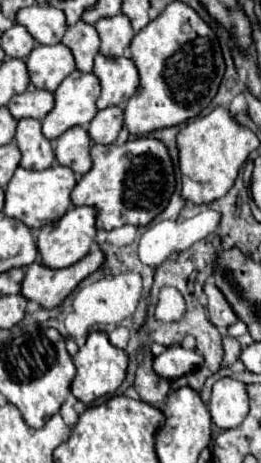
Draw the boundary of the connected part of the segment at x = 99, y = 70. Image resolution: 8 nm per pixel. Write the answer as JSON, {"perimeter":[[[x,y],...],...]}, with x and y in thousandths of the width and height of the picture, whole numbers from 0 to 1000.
{"perimeter":[[[368,119],[352,158],[375,166],[391,188],[391,201],[368,218],[375,235],[406,235],[429,227],[460,231],[529,192],[529,149],[483,123],[421,127],[398,119]]]}

